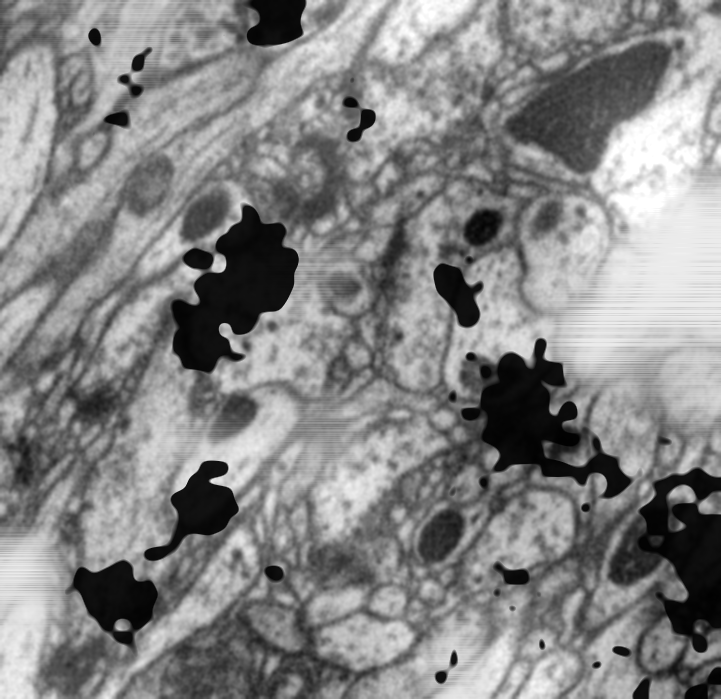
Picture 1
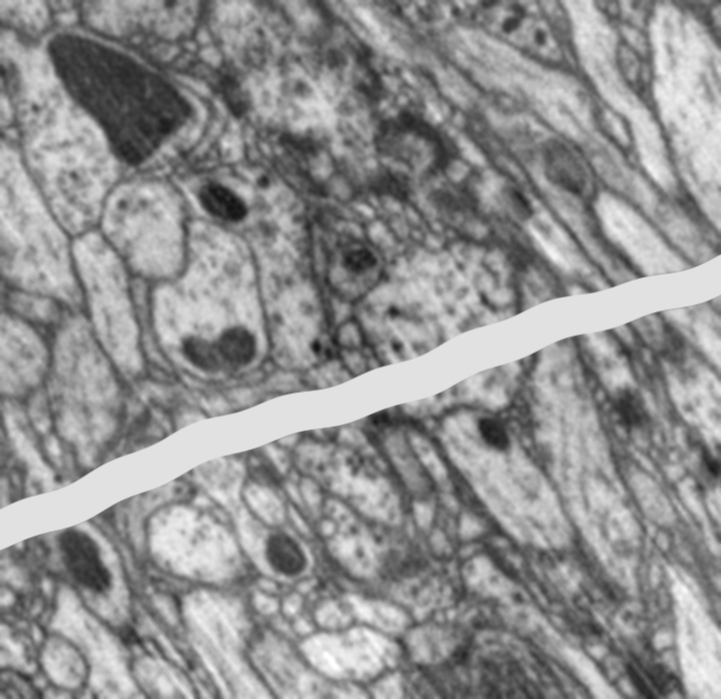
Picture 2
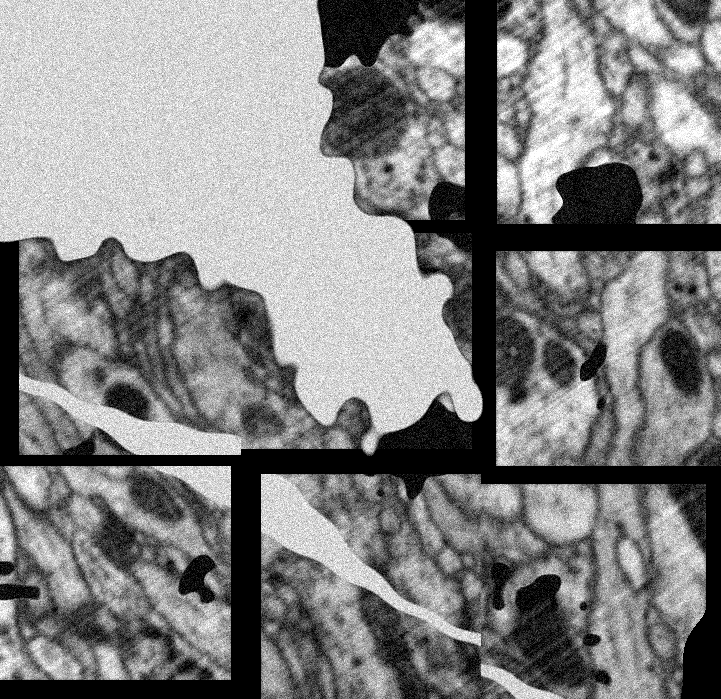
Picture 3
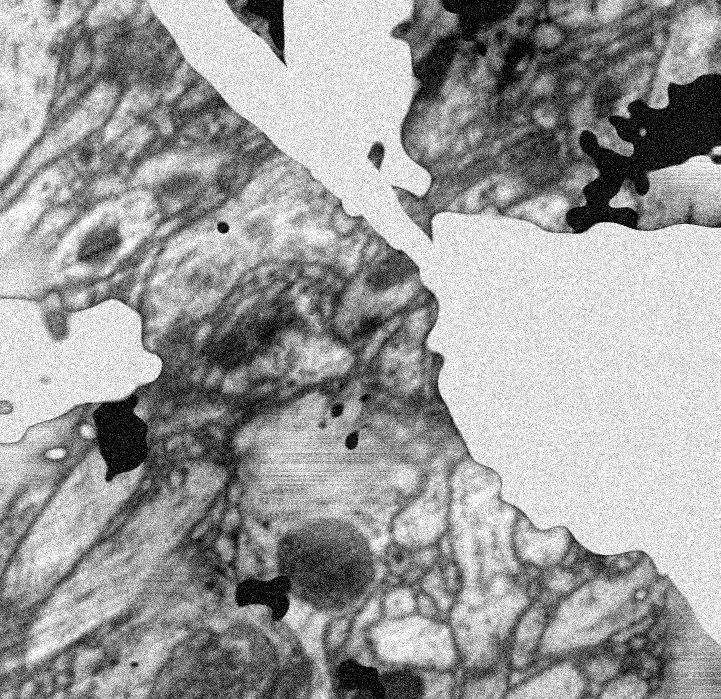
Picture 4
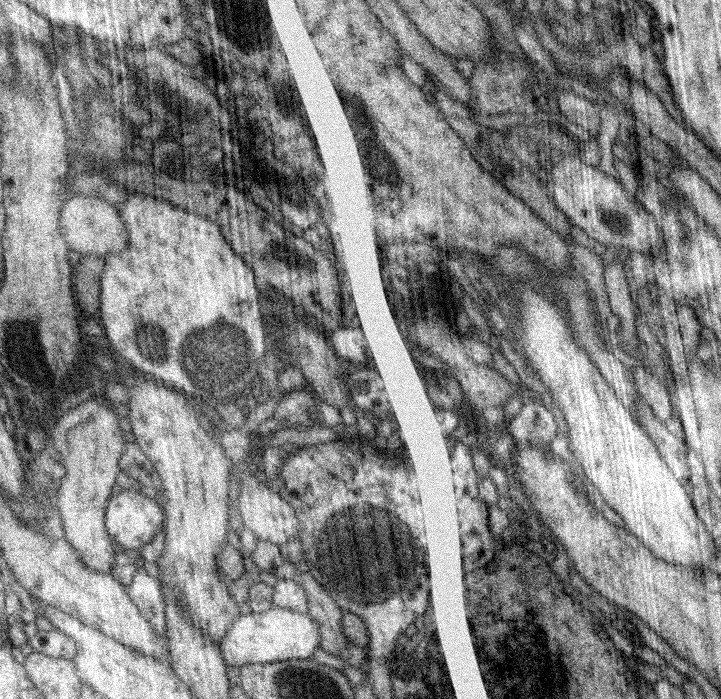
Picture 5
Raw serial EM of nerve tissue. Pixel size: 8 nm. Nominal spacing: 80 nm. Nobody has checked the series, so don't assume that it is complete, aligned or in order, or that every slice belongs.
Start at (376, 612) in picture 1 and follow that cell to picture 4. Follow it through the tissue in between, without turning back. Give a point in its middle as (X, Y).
(400, 601)

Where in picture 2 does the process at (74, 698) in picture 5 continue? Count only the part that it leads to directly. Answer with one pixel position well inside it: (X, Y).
(64, 669)

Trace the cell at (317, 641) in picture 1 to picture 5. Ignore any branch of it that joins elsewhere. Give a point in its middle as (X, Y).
(279, 635)

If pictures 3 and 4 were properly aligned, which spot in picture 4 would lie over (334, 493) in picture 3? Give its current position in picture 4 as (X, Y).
(313, 198)

